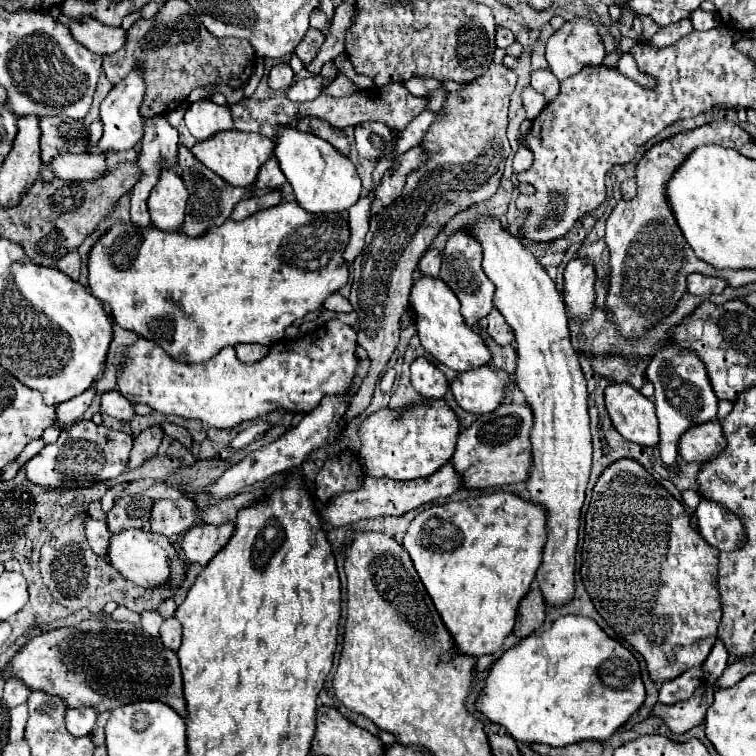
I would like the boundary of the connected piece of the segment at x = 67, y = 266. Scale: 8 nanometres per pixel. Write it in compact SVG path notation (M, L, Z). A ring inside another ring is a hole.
M73 250L73 252L65 254L61 260L57 260L55 268L59 268L61 272L65 272L67 276L71 276L73 280L79 280L79 272L81 272L81 258L79 258L79 252Z

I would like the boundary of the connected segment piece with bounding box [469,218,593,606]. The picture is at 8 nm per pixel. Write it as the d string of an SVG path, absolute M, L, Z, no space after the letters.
M483 218L469 226L469 230L481 242L483 272L495 284L493 304L515 332L517 388L525 394L525 402L533 412L533 428L529 434L533 460L527 478L529 502L539 504L547 514L547 542L543 548L543 564L537 570L537 582L547 606L563 606L575 592L579 516L593 454L585 376L579 366L579 356L571 346L563 298L531 250L493 218Z

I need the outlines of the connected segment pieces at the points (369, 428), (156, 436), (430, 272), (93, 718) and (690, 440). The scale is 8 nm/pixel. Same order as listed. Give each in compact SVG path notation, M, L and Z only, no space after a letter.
M427 400L425 404L411 404L399 414L389 408L379 410L363 422L359 434L363 442L359 462L367 476L415 480L431 476L451 460L459 436L459 420L445 400Z
M151 426L151 428L143 430L139 436L135 436L131 456L129 456L129 462L127 462L127 470L135 470L145 460L153 458L157 454L161 438L163 438L163 430L159 426Z
M429 250L421 256L419 264L417 264L417 270L421 276L433 276L437 278L439 274L439 264L441 264L441 252L439 250Z
M75 708L65 712L65 726L73 736L89 736L97 722L97 712L93 708Z
M711 420L689 428L679 438L679 454L685 462L705 462L725 448L725 436L721 432L719 420Z

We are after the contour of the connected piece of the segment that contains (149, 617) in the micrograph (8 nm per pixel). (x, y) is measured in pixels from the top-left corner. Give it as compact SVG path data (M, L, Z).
M145 612L141 614L141 628L151 634L151 636L159 636L159 628L163 624L163 618L159 612Z

